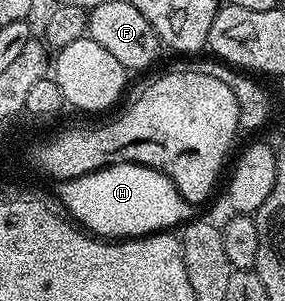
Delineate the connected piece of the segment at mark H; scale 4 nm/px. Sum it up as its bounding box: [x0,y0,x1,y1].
[56,164,195,238]

